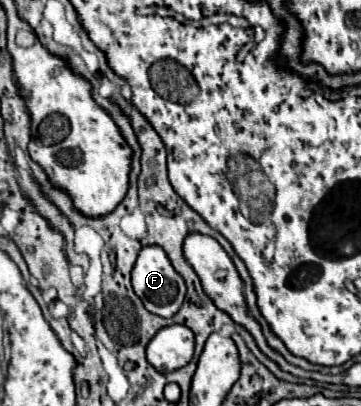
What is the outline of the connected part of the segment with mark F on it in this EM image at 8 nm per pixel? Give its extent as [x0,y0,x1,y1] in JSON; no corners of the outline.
[132,246,186,318]

